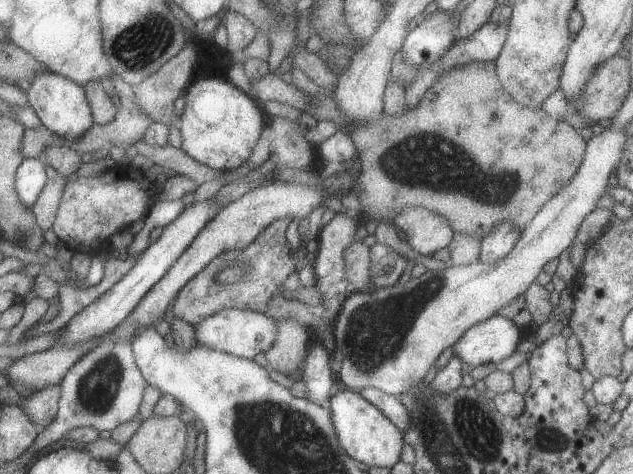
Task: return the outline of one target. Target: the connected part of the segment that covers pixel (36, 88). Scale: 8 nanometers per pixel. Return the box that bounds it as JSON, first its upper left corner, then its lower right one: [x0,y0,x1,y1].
[28,69,96,141]

